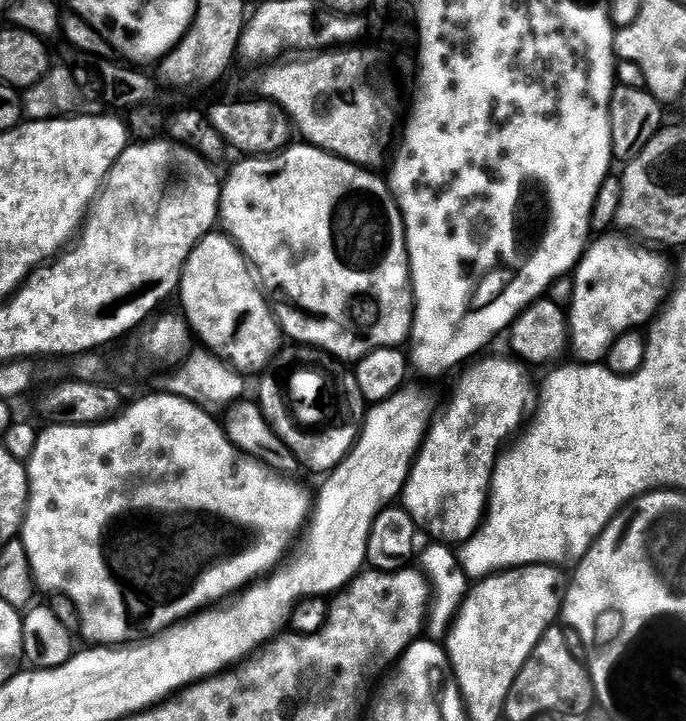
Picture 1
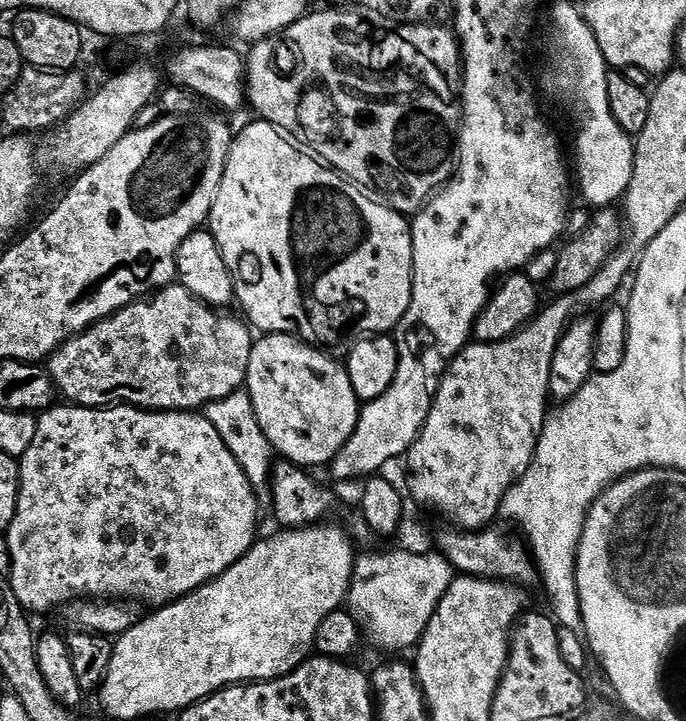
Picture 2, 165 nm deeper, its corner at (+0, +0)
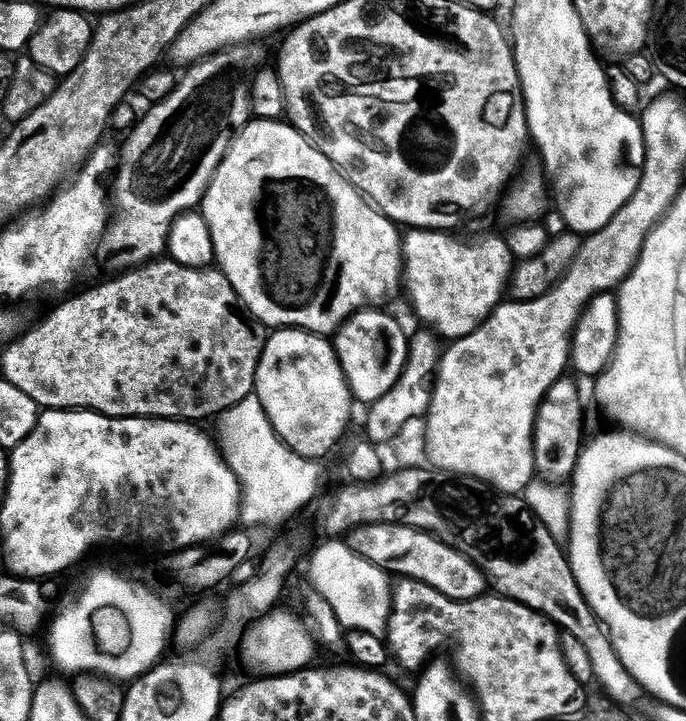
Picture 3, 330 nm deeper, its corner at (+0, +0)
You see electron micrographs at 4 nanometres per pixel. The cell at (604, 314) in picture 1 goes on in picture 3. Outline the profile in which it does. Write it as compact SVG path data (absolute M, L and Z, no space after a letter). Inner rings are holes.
M561 378L550 386L544 400L536 410L536 437L532 440L536 449L536 471L550 482L564 482L576 471L580 462L580 453L585 447L584 440L584 400L580 397L580 388L569 378Z

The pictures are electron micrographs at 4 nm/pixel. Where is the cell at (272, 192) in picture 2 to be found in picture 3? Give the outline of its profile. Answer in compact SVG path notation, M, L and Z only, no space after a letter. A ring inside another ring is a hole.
M253 119L245 128L237 132L203 198L202 215L210 226L210 234L214 238L215 263L219 271L223 272L230 286L234 286L234 290L240 295L240 301L259 323L272 330L301 328L304 332L312 332L316 336L328 338L339 332L345 322L351 320L356 313L379 309L387 300L395 298L399 288L401 291L404 280L402 232L379 208L365 199L360 191L333 166L330 158L326 158L326 154L319 152L300 131L292 127L291 123L280 123L282 122L279 119Z

